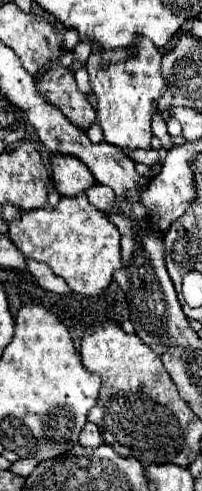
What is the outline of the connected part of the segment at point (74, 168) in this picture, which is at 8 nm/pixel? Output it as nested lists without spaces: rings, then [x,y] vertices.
[[[64,154],[52,158],[52,182],[62,198],[74,198],[96,184],[90,170],[78,158]]]

